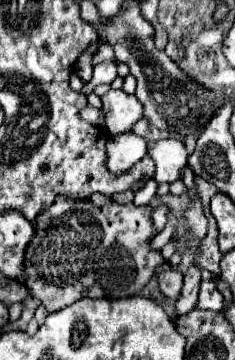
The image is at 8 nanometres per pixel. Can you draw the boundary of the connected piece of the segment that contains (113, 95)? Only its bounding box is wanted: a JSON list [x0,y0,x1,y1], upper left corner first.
[102,89,142,135]

